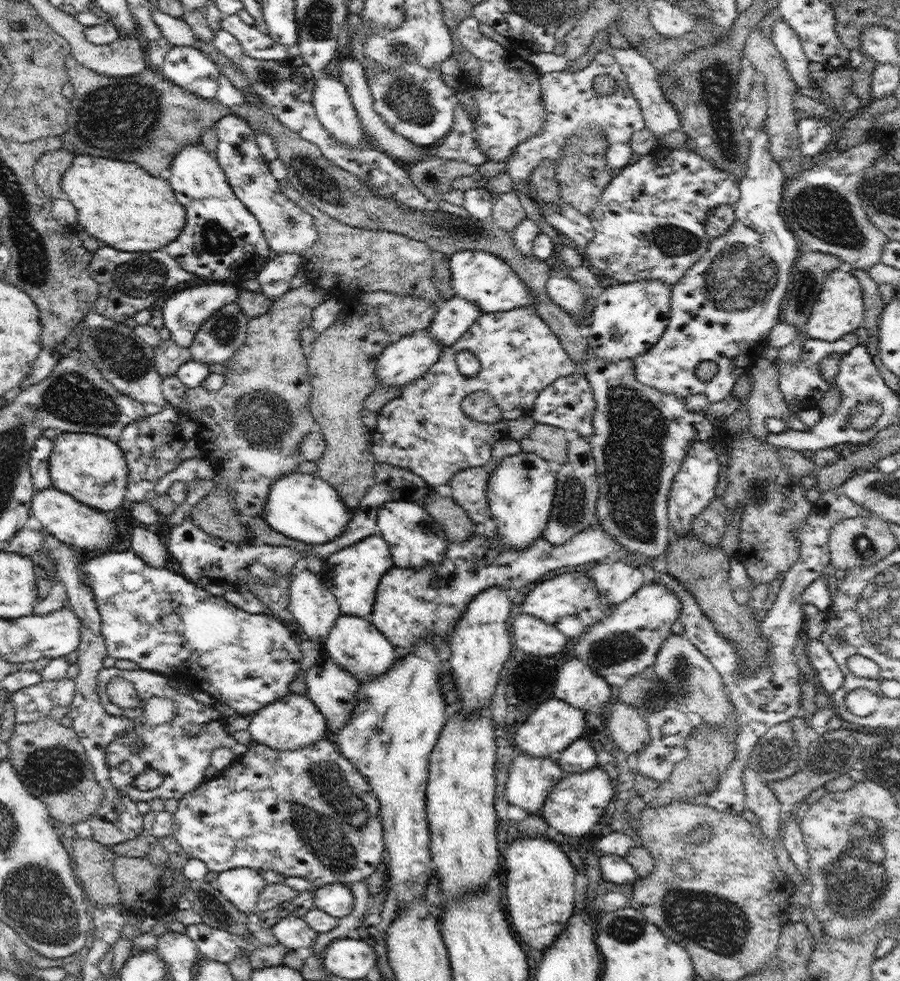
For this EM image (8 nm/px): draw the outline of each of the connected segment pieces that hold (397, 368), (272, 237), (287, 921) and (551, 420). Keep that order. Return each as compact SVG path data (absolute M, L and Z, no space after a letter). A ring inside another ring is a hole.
M429 328L402 336L378 358L377 377L383 386L402 388L434 366L444 349Z
M231 112L217 122L215 130L218 137L217 161L225 172L235 195L258 220L271 251L274 254L298 253L302 256L304 251L310 249L318 241L314 218L302 208L298 208L293 200L282 194L277 178L274 178L270 172L269 160L266 160L257 145L254 129L250 128L243 118Z
M288 916L281 918L272 928L278 942L298 953L309 953L315 945L319 933L302 917Z
M576 372L570 376L557 378L552 384L541 390L530 415L537 422L546 423L564 431L576 430L579 435L588 438L595 433L593 431L593 414L596 405L590 382L582 373Z

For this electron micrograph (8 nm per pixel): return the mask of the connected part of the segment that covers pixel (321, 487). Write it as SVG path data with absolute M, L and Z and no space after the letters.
M298 470L275 480L266 500L261 517L268 526L285 536L308 544L332 542L346 530L352 518L352 510L330 484L316 474L305 474Z

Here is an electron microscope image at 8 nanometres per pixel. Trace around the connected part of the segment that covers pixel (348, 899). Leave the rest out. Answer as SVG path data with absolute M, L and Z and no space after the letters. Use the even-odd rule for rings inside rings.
M334 883L313 889L314 904L322 912L341 919L351 913L355 898L349 885Z

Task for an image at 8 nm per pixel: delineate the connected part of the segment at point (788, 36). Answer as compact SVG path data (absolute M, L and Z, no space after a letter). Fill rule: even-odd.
M779 16L773 22L772 30L771 41L780 51L797 88L808 86L809 82L812 81L809 69L810 60L803 51L798 33Z

